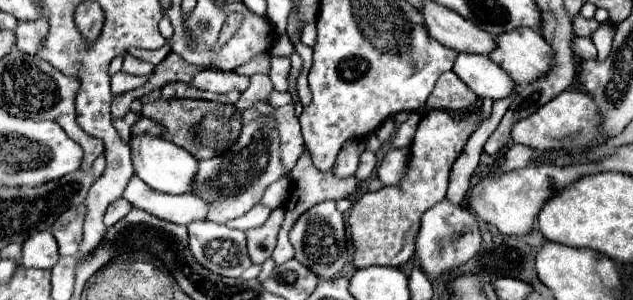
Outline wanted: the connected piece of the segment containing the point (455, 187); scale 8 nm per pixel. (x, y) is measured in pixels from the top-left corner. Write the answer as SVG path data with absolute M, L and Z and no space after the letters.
M506 97L506 99L500 99L500 101L494 101L494 107L492 107L492 115L470 135L462 155L456 159L454 167L452 167L452 173L450 173L450 187L448 187L448 199L452 203L460 203L470 187L470 177L474 173L474 169L478 167L478 159L480 159L480 153L482 153L482 147L486 143L486 137L490 137L490 133L498 127L500 119L504 117L508 105L512 103L514 97Z

